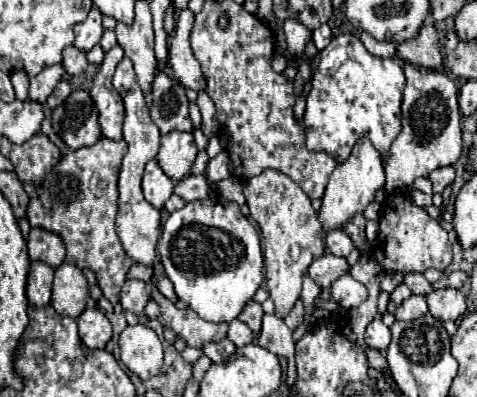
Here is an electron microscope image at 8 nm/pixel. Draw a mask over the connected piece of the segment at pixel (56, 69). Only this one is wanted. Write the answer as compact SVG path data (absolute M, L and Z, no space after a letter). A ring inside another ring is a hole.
M62 64L44 68L38 76L34 76L30 80L30 100L44 104L48 100L48 96L54 92L54 88L58 86L58 82L62 80L62 76L64 76Z

